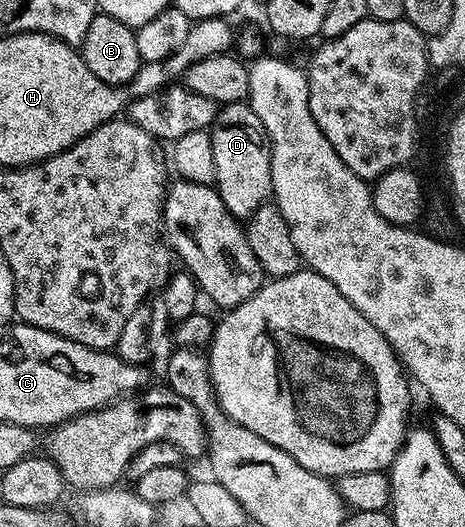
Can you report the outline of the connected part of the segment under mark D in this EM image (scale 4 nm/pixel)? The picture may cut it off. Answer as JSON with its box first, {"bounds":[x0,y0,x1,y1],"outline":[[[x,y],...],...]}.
{"bounds":[208,101,273,219],"outline":[[[236,101],[220,106],[208,135],[211,139],[211,152],[215,155],[217,194],[233,217],[248,219],[270,200],[273,192],[269,137],[265,134],[263,123],[248,103]]]}

